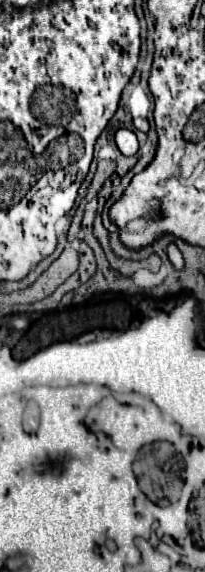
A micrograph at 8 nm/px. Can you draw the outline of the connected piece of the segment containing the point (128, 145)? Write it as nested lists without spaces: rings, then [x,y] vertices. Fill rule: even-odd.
[[[119,128],[119,130],[115,132],[115,144],[117,144],[117,148],[119,148],[123,154],[127,154],[127,156],[135,154],[137,148],[139,148],[137,136],[135,136],[131,130],[127,130],[127,128]]]

